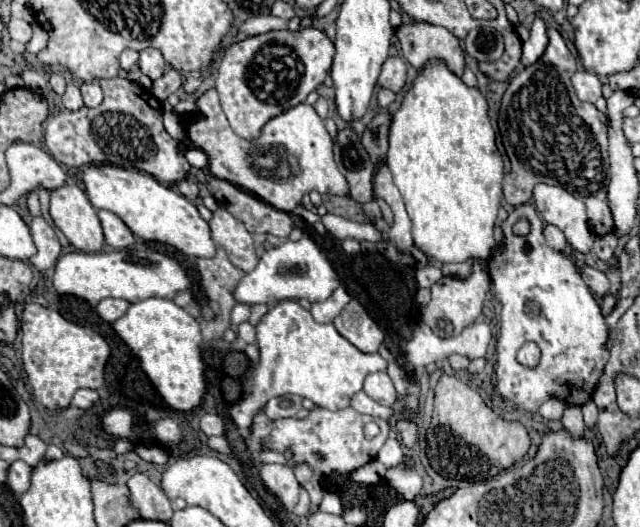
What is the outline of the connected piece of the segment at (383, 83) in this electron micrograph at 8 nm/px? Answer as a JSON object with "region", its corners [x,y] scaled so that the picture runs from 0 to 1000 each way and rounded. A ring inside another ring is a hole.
{"region":[[[605,108],[605,116],[598,120],[595,142],[589,150],[589,165],[602,165],[611,169],[617,176],[623,176],[630,169],[636,154],[636,123],[627,108]]]}

